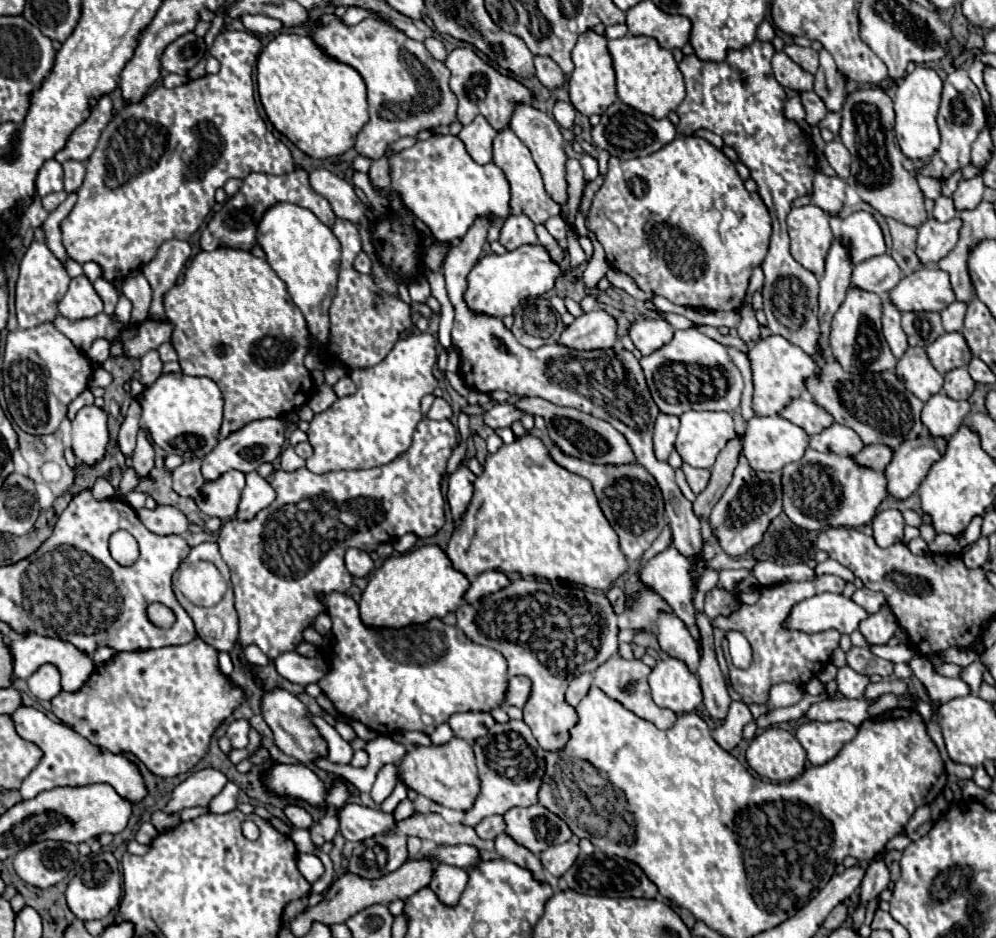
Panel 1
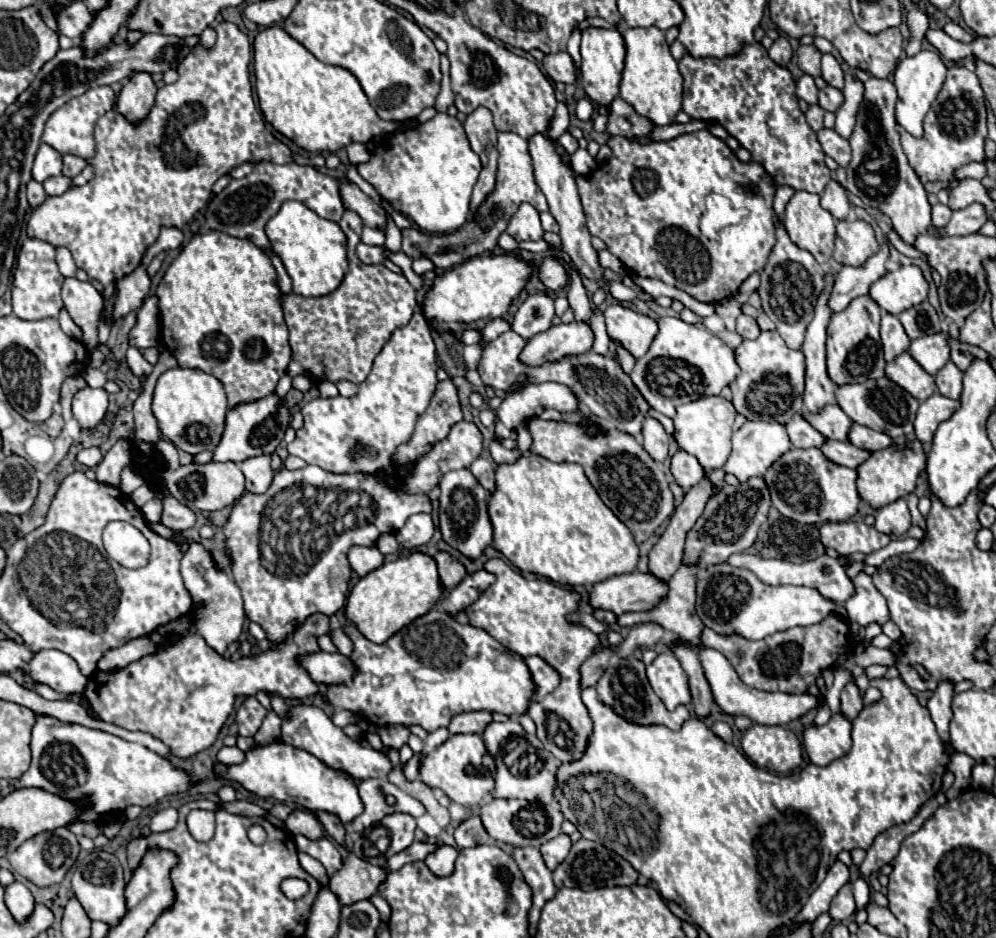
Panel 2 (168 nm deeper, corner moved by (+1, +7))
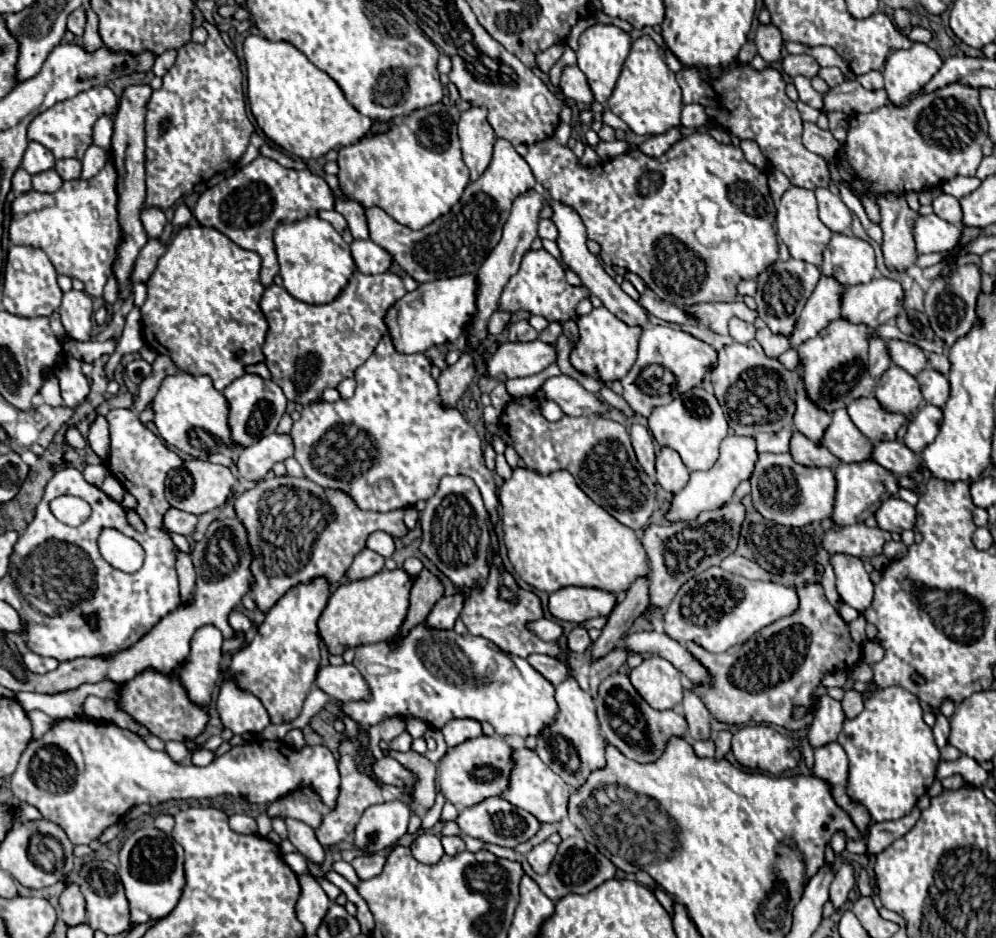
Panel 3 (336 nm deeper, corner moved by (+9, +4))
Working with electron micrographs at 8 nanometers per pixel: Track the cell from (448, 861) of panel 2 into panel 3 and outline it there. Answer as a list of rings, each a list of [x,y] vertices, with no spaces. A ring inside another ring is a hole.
[[[426,831],[416,835],[416,839],[410,845],[410,851],[420,863],[426,863],[426,865],[438,863],[440,857],[444,855],[444,849],[440,845],[440,837],[436,837],[432,833],[426,833]]]

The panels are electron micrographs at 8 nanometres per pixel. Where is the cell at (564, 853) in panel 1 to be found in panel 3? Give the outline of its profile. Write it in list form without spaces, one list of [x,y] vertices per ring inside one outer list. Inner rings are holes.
[[[542,841],[540,845],[536,845],[536,847],[526,855],[526,859],[528,859],[530,867],[534,869],[534,873],[544,875],[544,873],[548,871],[548,867],[550,867],[554,855],[556,855],[556,845],[550,843],[550,841]]]

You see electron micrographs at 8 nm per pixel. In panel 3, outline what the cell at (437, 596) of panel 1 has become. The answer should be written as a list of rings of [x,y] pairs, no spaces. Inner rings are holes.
[[[404,569],[380,571],[374,577],[340,585],[328,599],[326,609],[318,619],[318,633],[330,655],[342,655],[348,647],[378,643],[392,639],[408,611],[408,591],[414,579]]]

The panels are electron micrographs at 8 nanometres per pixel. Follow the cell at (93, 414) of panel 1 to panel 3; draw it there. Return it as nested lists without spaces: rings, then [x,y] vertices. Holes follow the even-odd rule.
[[[70,357],[70,359],[64,359],[54,371],[58,377],[58,383],[60,383],[60,393],[62,393],[64,405],[72,407],[72,409],[78,407],[88,397],[88,391],[90,391],[88,379],[80,371],[80,365],[82,365],[80,361]]]

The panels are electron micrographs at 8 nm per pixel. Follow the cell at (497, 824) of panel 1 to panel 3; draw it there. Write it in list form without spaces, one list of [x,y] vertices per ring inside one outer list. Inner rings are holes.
[[[442,837],[440,841],[442,841],[442,847],[444,847],[446,855],[456,855],[456,853],[466,849],[466,845],[464,845],[464,841],[460,837]]]

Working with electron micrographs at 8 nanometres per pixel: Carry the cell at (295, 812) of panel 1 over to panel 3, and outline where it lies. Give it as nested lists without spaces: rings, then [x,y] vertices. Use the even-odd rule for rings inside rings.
[[[286,819],[288,825],[288,839],[292,841],[292,845],[312,863],[322,863],[324,861],[324,849],[318,843],[318,839],[314,837],[312,827],[308,827],[306,823],[300,823],[298,819]]]

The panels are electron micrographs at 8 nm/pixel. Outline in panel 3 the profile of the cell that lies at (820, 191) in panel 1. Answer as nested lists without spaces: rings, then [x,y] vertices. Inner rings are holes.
[[[818,187],[814,193],[818,199],[820,221],[832,233],[846,233],[852,225],[852,211],[844,205],[840,195],[834,195],[828,187]]]

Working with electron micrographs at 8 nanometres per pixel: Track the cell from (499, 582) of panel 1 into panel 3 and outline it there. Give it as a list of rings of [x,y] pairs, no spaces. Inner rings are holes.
[[[460,593],[452,595],[452,597],[442,597],[434,609],[430,611],[430,615],[426,617],[426,627],[430,629],[452,629],[454,621],[458,619],[460,611],[462,611],[464,599]]]

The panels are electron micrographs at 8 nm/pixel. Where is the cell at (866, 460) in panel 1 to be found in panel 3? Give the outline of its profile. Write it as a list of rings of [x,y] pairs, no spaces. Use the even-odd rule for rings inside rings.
[[[792,431],[790,455],[800,465],[834,467],[834,465],[840,463],[824,445],[814,445],[810,439],[804,439],[804,435],[800,435],[798,431]]]

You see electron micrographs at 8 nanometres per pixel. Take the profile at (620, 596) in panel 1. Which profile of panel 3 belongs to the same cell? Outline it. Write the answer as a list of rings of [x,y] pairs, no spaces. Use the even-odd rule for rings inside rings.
[[[574,627],[570,633],[568,633],[568,651],[572,653],[584,653],[588,647],[590,647],[590,637],[588,637],[588,631],[584,627]]]

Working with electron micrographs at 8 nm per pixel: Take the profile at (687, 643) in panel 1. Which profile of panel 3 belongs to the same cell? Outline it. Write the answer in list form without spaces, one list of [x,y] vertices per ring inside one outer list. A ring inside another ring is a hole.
[[[684,689],[682,709],[684,709],[684,717],[688,721],[690,737],[692,739],[712,739],[712,733],[710,733],[712,715],[692,689]]]

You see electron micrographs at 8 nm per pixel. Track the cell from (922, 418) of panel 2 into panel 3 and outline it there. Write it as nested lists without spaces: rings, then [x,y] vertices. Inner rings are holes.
[[[926,405],[920,411],[916,411],[914,421],[910,423],[904,435],[904,445],[916,453],[922,453],[924,447],[936,439],[940,429],[940,419],[942,419],[942,411],[938,407]]]

